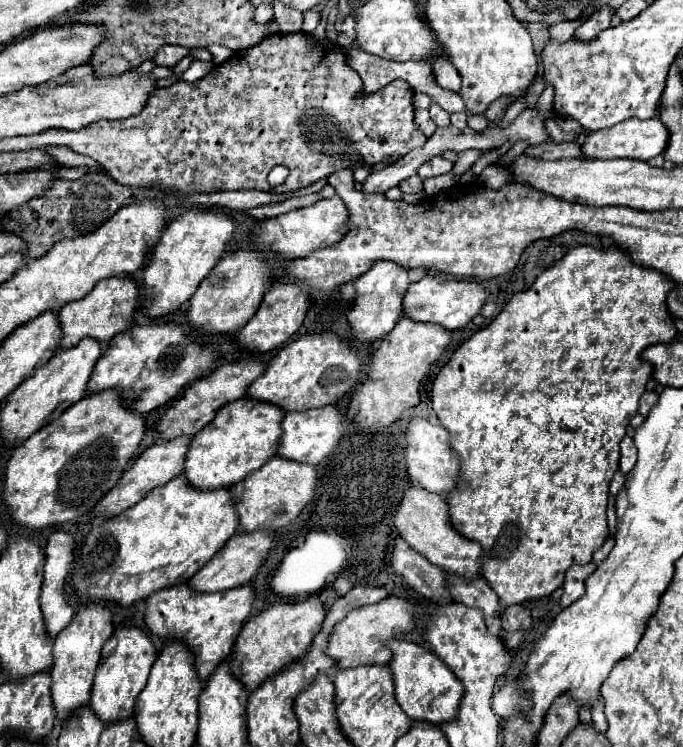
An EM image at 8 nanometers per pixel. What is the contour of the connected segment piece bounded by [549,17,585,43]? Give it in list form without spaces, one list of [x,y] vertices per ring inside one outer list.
[[[581,17],[581,19],[577,19],[577,21],[565,21],[565,23],[559,23],[559,25],[553,25],[553,27],[549,27],[549,35],[551,35],[551,39],[553,41],[557,41],[557,43],[565,43],[565,41],[569,41],[571,37],[573,37],[573,31],[581,25],[585,21],[585,17]]]

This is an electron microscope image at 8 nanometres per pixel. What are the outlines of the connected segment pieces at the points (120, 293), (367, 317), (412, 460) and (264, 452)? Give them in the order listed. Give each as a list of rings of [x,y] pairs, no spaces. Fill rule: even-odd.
[[[109,277],[109,279],[99,281],[87,297],[59,309],[57,319],[61,325],[61,333],[63,333],[61,335],[61,349],[75,347],[83,337],[97,339],[99,343],[109,343],[117,333],[131,329],[133,315],[137,309],[137,295],[139,295],[139,289],[133,279]]]
[[[377,261],[367,275],[359,277],[355,281],[355,303],[347,315],[349,327],[355,333],[357,341],[361,343],[373,343],[377,339],[383,339],[399,321],[401,317],[401,301],[403,301],[403,289],[407,289],[407,269],[399,269],[397,265],[391,265],[391,261]]]
[[[415,417],[409,421],[405,431],[405,463],[407,473],[413,481],[417,481],[423,489],[431,493],[447,493],[455,487],[457,481],[457,455],[449,447],[449,433],[441,425],[431,425],[427,419]]]
[[[249,397],[227,403],[215,419],[205,425],[191,439],[191,447],[185,457],[183,475],[187,483],[195,489],[229,489],[231,485],[243,481],[247,475],[265,465],[275,453],[281,437],[281,417],[285,417],[283,409],[271,403],[259,403]]]

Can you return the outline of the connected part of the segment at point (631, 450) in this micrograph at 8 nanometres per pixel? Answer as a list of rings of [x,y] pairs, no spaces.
[[[625,437],[621,441],[621,461],[619,461],[619,469],[623,475],[629,473],[629,469],[633,469],[637,463],[637,447],[633,443],[631,437]]]

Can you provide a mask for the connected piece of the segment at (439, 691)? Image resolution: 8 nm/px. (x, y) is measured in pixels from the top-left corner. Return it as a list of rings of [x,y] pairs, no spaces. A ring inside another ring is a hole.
[[[393,639],[385,643],[393,659],[389,661],[389,671],[395,681],[395,697],[401,709],[417,721],[431,721],[431,723],[445,723],[451,721],[457,715],[461,697],[463,697],[463,685],[453,675],[453,671],[427,647],[421,647],[411,641]]]

